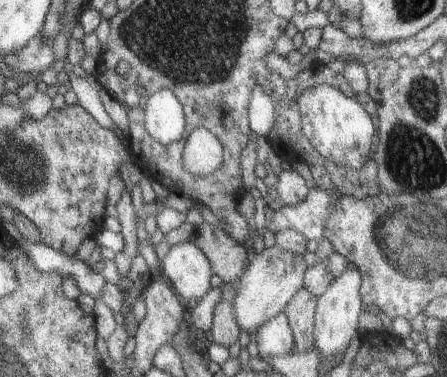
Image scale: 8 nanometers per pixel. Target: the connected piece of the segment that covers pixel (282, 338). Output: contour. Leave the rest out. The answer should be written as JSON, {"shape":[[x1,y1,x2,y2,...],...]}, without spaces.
{"shape":[[277,313,257,328,255,346,261,359,289,353,293,346,293,339,285,313]]}

